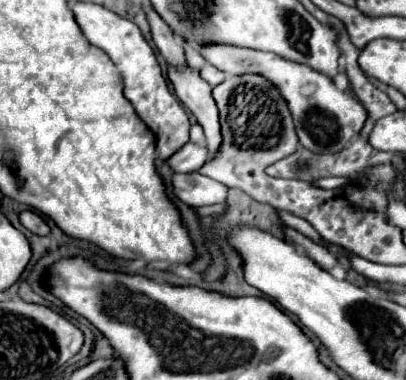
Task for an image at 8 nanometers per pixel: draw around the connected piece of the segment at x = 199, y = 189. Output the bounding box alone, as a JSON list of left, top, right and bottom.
[173,173,227,207]

